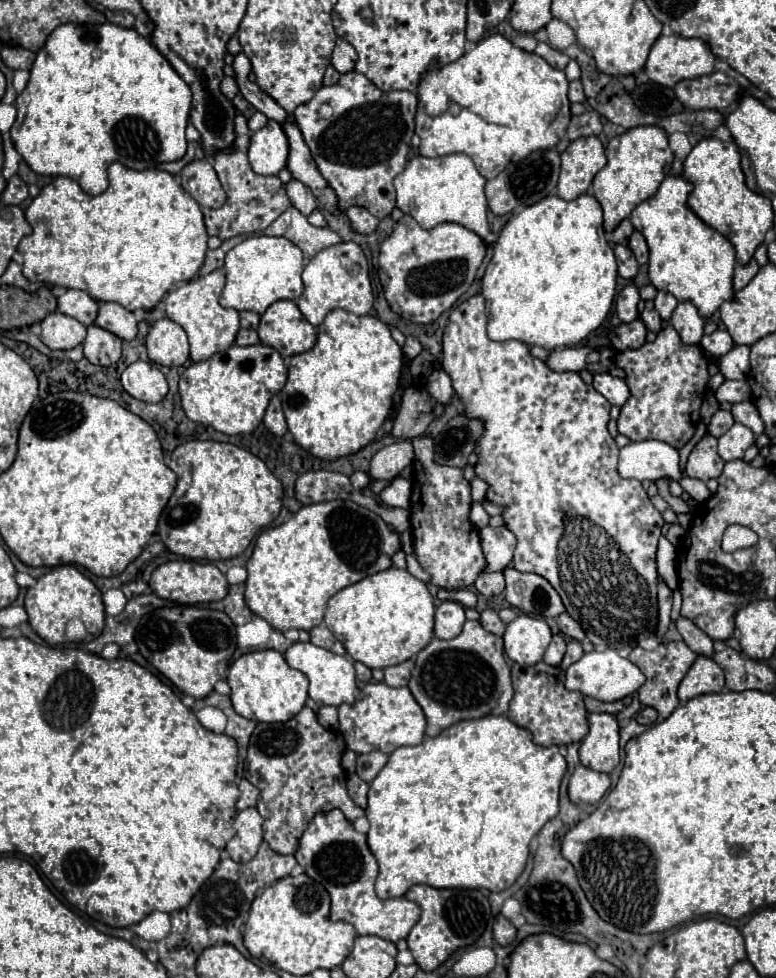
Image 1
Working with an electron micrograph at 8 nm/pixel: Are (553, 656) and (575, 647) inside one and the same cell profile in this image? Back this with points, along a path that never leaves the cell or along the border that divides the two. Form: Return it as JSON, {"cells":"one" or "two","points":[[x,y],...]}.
{"cells":"two","points":[[560,667],[566,652],[567,640]]}

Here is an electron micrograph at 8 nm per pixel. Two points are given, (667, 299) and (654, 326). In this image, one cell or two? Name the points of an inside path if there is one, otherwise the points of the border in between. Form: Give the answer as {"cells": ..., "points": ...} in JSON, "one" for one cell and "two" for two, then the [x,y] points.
{"cells":"two","points":[[654,301],[655,308],[657,309],[657,312],[659,312],[659,314],[661,315],[662,321],[664,323]]}

